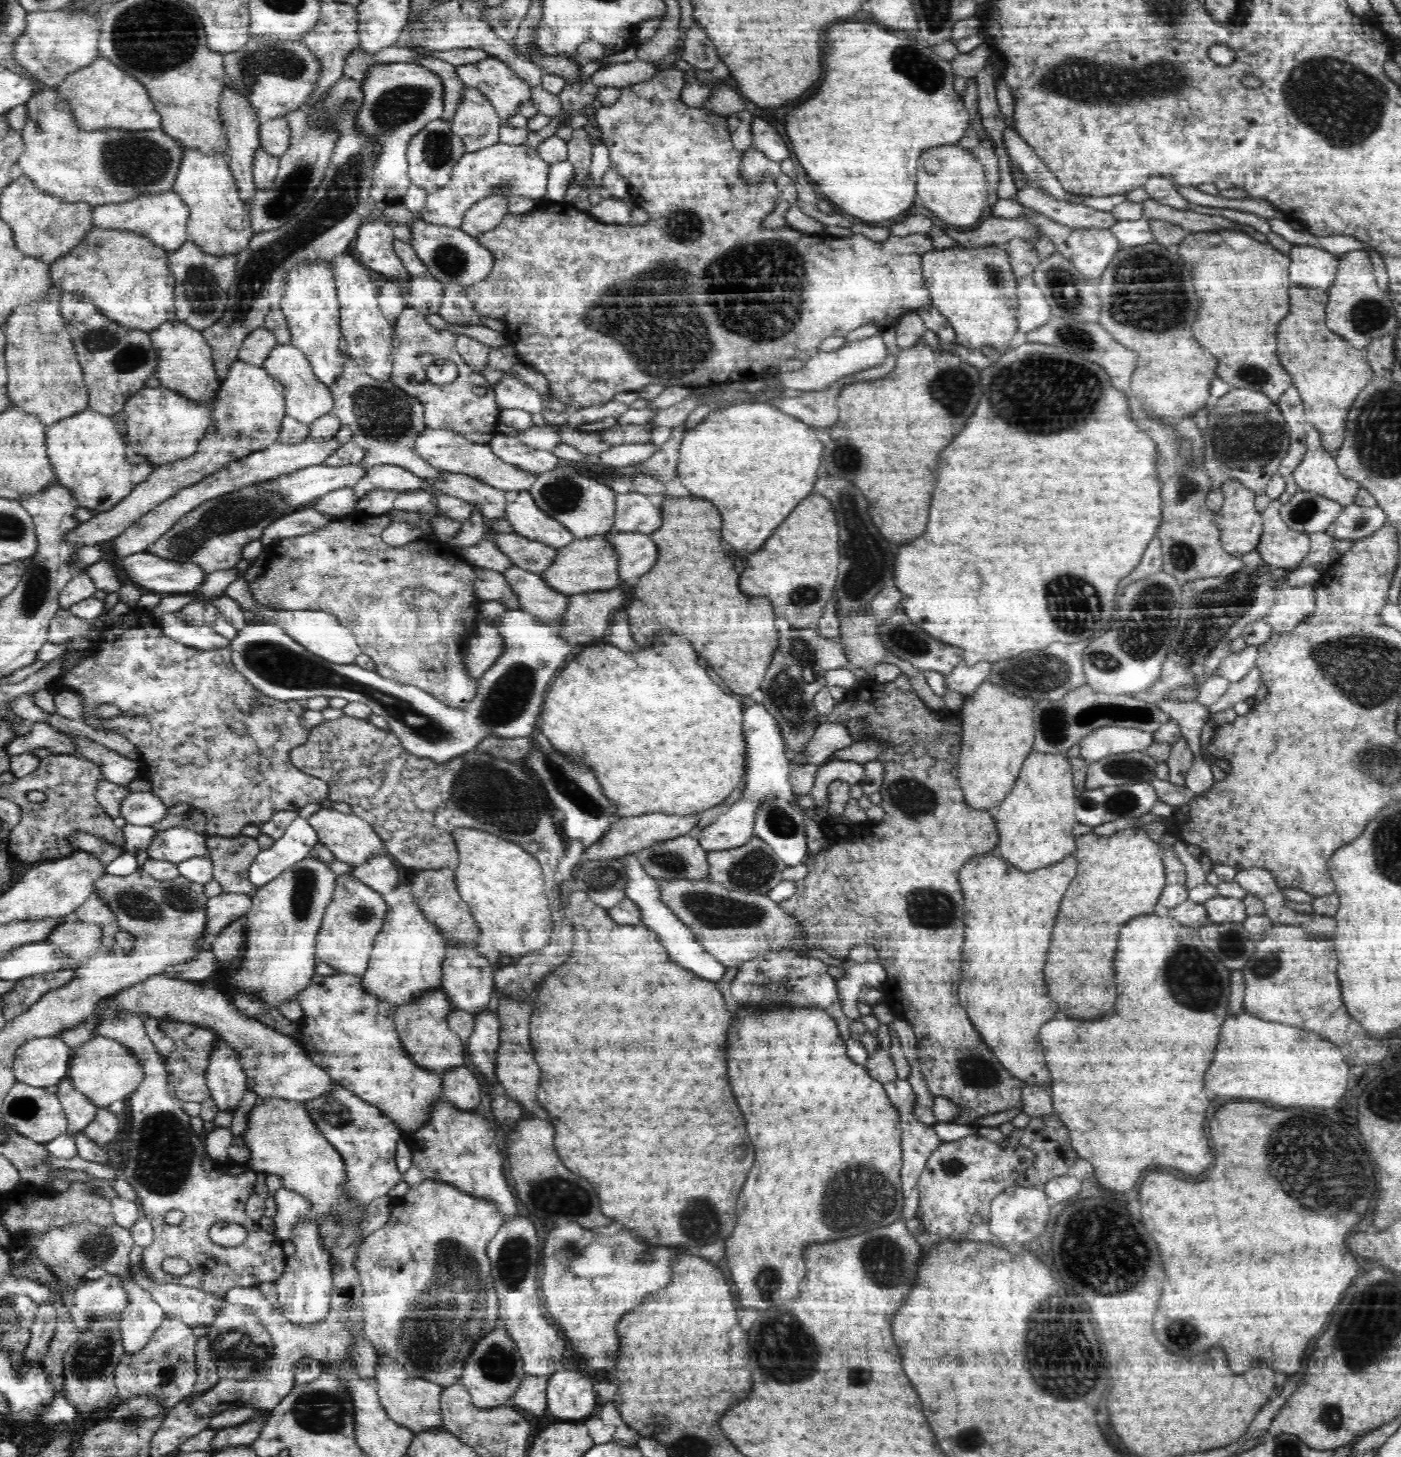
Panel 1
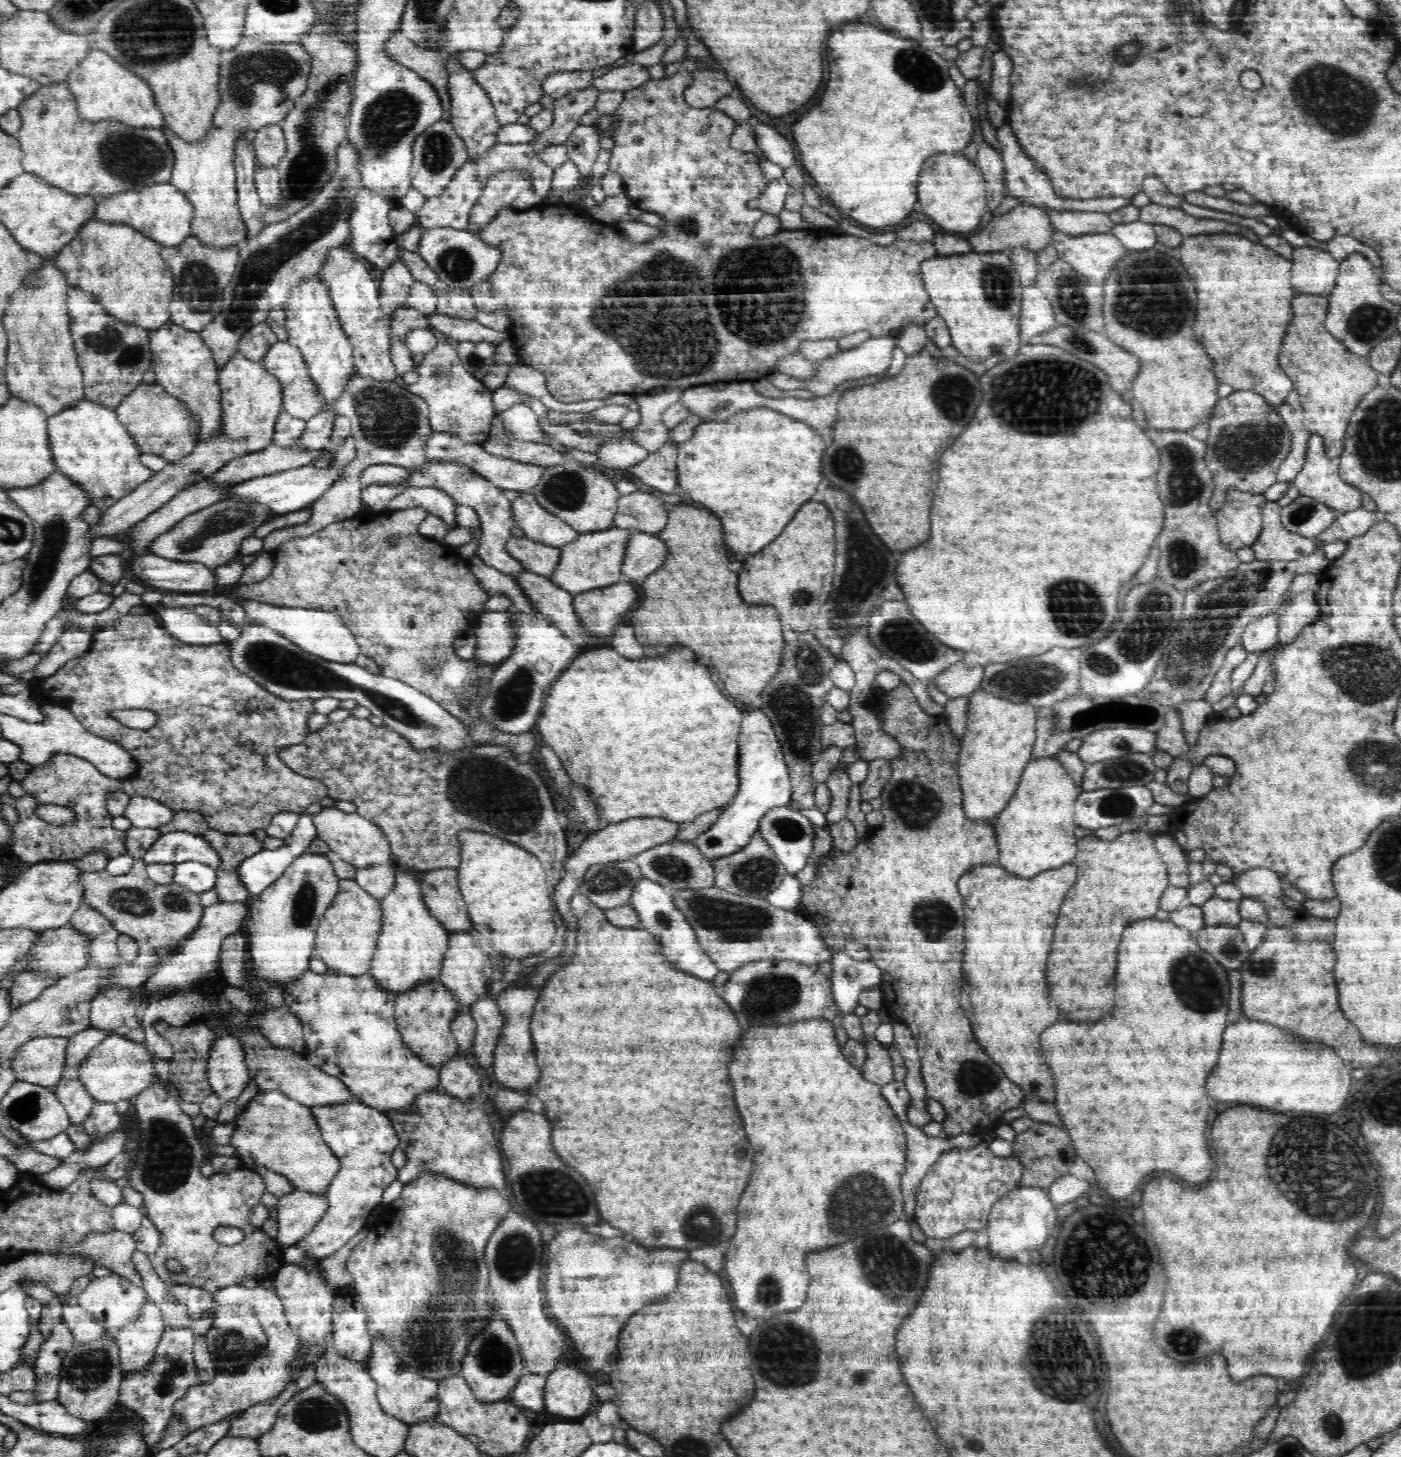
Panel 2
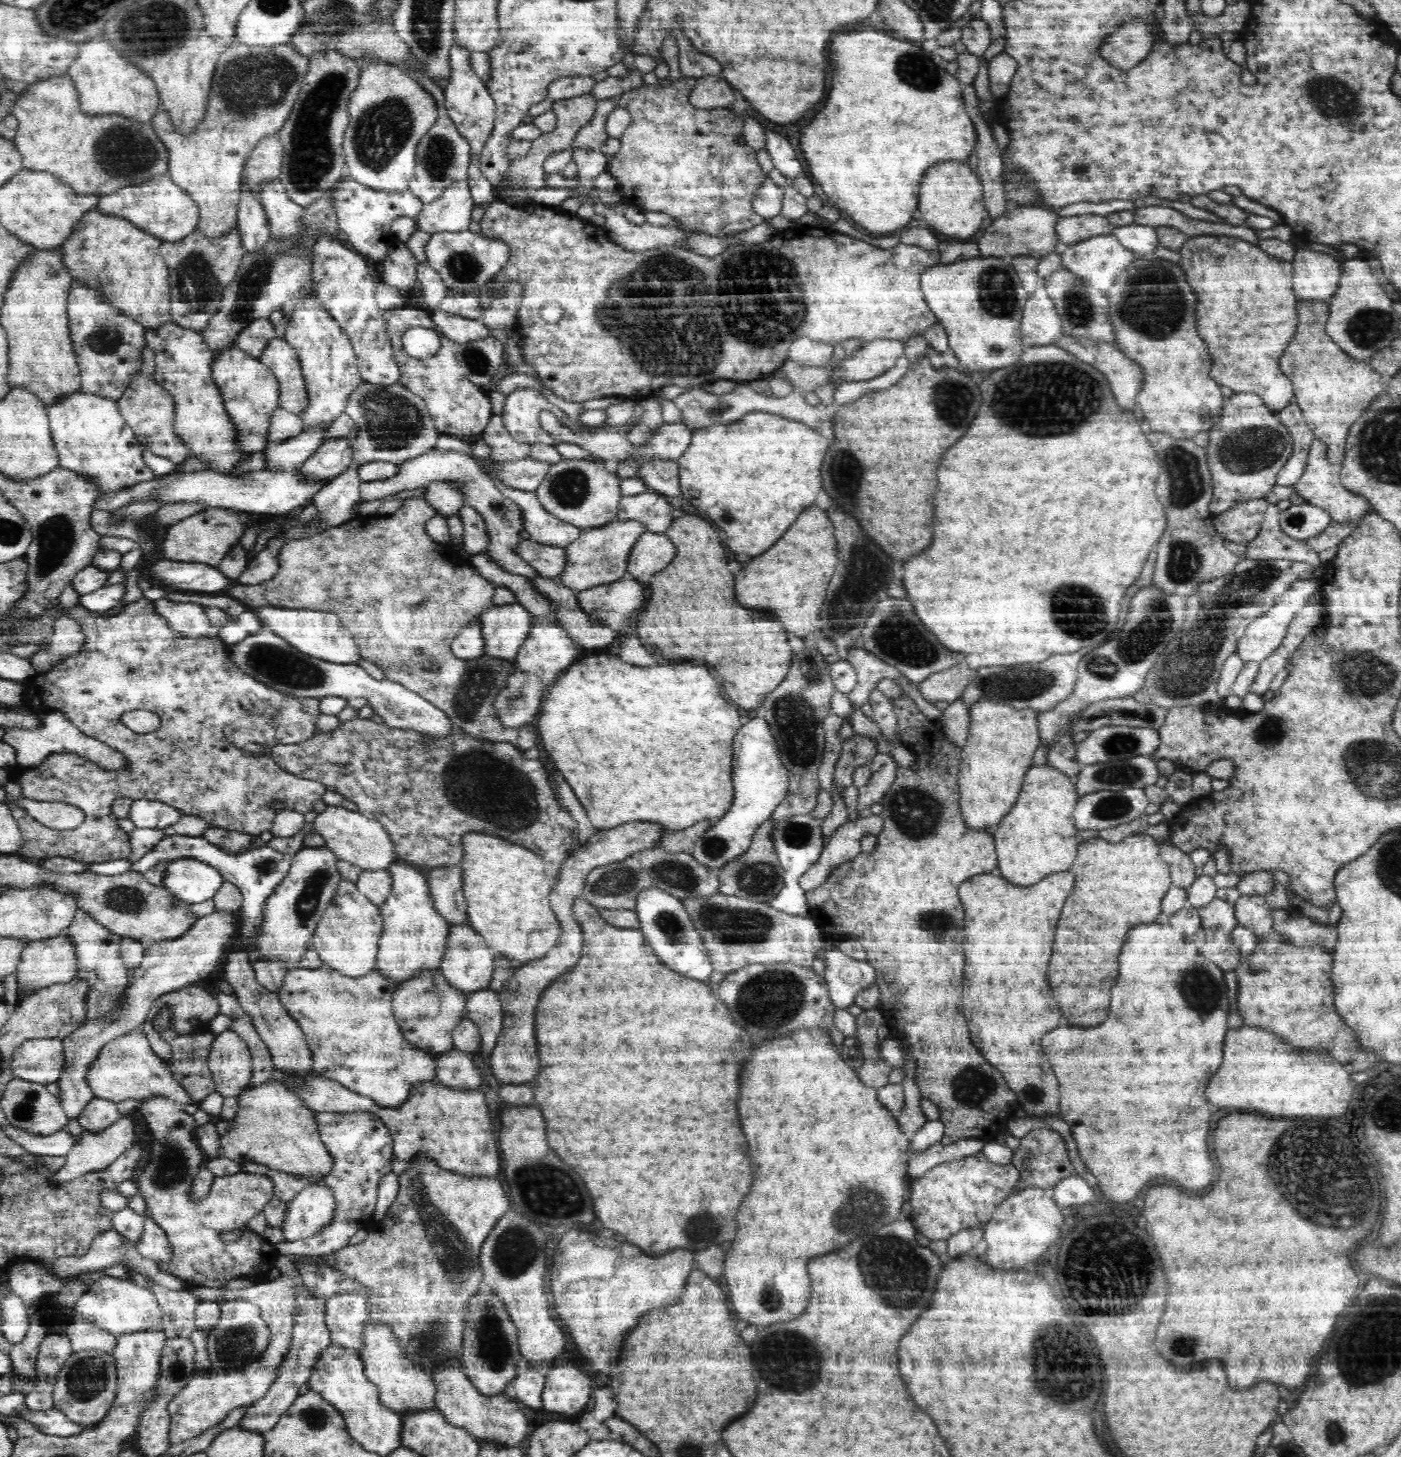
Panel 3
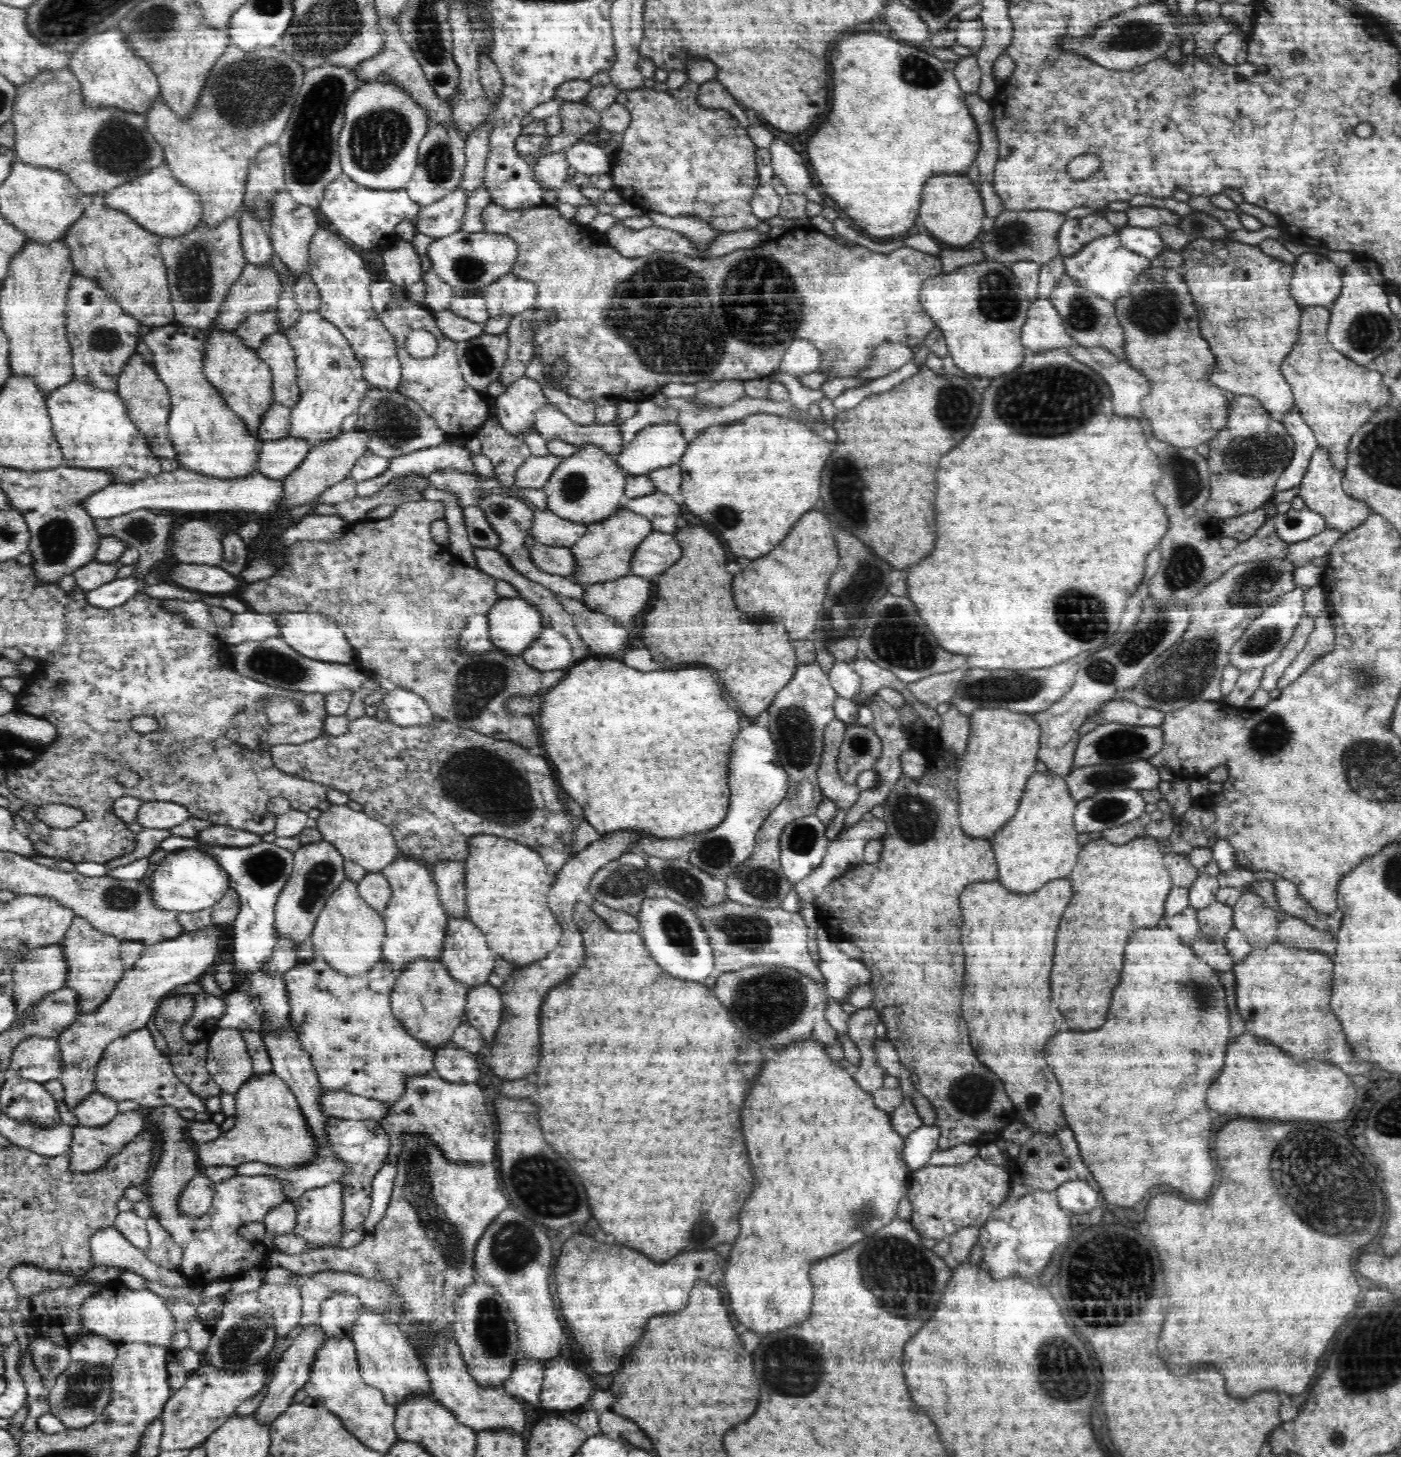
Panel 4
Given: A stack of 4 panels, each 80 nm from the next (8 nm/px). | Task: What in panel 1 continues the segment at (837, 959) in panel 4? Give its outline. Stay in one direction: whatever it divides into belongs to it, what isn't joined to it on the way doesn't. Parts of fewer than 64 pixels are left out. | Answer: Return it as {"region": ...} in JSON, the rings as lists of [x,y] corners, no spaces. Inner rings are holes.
{"region":[[[846,958],[843,966],[844,975],[837,980],[840,986],[841,1007],[844,1014],[852,1021],[858,1020],[862,1015],[858,1011],[858,994],[864,986],[879,986],[886,980],[886,970],[880,963],[858,963]]]}

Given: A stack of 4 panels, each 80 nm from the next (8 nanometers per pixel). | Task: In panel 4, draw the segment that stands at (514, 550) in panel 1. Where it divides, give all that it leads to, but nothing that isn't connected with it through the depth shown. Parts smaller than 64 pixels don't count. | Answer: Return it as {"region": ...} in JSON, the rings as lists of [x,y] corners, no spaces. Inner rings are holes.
{"region":[[[528,541],[527,554],[530,555],[531,563],[546,572],[547,575],[556,575],[570,578],[575,568],[575,560],[571,556],[568,547],[552,547],[546,544]]]}

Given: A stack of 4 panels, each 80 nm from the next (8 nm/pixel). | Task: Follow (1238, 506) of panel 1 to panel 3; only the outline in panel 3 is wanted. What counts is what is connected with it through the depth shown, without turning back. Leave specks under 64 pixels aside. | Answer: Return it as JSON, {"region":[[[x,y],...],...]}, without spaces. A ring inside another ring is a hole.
{"region":[[[1261,497],[1236,501],[1234,508],[1213,516],[1218,536],[1230,544],[1248,544],[1260,532],[1268,505],[1269,502]]]}

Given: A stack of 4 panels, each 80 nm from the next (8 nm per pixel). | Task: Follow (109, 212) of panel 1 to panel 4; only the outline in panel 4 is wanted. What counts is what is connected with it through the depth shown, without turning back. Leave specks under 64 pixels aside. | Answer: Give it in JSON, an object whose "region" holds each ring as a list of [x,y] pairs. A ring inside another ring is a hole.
{"region":[[[167,164],[154,168],[130,183],[106,191],[104,205],[110,210],[122,211],[146,231],[162,237],[178,238],[186,235],[203,220],[198,194],[176,180]]]}

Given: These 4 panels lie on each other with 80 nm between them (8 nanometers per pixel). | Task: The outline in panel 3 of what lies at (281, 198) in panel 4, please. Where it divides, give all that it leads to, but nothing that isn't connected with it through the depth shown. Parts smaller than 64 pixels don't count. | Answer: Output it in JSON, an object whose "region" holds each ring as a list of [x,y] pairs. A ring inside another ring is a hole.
{"region":[[[280,179],[270,180],[258,189],[260,202],[267,215],[270,236],[273,240],[290,240],[290,236],[300,232],[304,207],[298,206],[288,197]]]}

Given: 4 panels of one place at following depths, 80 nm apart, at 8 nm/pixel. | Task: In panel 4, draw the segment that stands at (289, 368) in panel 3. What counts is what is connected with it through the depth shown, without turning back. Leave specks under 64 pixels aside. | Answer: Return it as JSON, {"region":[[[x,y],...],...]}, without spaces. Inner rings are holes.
{"region":[[[286,333],[270,335],[256,351],[272,371],[273,400],[289,409],[296,407],[300,402],[301,389],[296,382],[296,355]]]}

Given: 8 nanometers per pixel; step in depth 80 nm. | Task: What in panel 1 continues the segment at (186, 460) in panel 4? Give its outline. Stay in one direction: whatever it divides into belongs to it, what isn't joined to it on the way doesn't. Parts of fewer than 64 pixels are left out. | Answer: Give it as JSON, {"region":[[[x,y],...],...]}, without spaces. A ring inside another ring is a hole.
{"region":[[[174,319],[149,331],[149,335],[158,355],[158,368],[155,376],[160,384],[188,400],[209,404],[209,408],[213,410],[220,382],[216,377],[211,346],[206,342],[201,331]]]}

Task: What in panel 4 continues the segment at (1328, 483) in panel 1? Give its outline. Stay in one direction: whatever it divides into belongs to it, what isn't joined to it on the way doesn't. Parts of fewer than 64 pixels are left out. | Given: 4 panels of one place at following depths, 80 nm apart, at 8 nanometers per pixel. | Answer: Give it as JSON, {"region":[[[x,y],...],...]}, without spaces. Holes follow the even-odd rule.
{"region":[[[1318,446],[1311,456],[1310,464],[1299,484],[1299,496],[1305,502],[1305,508],[1319,512],[1324,518],[1325,528],[1339,530],[1340,532],[1348,532],[1352,528],[1356,528],[1370,516],[1371,508],[1365,501],[1358,500],[1356,497],[1350,496],[1342,488],[1343,473],[1338,472],[1330,462],[1330,453],[1327,448]]]}

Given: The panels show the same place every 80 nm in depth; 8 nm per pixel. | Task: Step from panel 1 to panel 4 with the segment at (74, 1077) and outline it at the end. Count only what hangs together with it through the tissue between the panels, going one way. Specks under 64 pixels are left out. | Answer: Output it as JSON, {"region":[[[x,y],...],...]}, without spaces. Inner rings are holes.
{"region":[[[147,1027],[129,1032],[107,1046],[96,1066],[95,1091],[117,1102],[135,1100],[142,1107],[166,1104],[178,1110],[190,1108],[196,1114],[208,1112],[204,1099],[194,1095],[194,1092],[175,1076],[171,1061],[158,1050]]]}

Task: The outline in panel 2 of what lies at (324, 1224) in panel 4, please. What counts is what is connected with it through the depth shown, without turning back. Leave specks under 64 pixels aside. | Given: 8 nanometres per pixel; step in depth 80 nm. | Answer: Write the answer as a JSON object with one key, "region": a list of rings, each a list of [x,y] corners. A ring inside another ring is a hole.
{"region":[[[297,1190],[278,1198],[276,1240],[282,1248],[296,1244],[306,1236],[314,1225],[326,1214],[328,1198],[316,1196],[312,1192]]]}

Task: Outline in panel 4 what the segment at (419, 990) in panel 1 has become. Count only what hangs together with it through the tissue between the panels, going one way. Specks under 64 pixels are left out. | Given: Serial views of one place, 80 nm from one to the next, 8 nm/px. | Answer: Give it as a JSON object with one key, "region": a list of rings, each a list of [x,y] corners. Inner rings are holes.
{"region":[[[400,857],[380,872],[384,873],[391,886],[390,902],[382,913],[386,936],[383,937],[381,960],[398,976],[418,960],[440,959],[450,918],[439,902],[428,866],[416,859]]]}

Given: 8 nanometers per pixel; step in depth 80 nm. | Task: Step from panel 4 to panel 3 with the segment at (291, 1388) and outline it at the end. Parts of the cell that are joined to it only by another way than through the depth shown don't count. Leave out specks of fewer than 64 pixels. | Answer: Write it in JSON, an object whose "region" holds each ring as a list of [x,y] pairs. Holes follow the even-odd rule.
{"region":[[[298,1278],[293,1292],[293,1320],[293,1344],[280,1366],[278,1378],[271,1384],[266,1395],[247,1408],[238,1427],[260,1433],[272,1429],[282,1413],[286,1412],[286,1409],[298,1398],[300,1386],[310,1380],[312,1369],[322,1351],[332,1345],[330,1331],[326,1327],[325,1300],[315,1298],[309,1288],[299,1284]]]}

